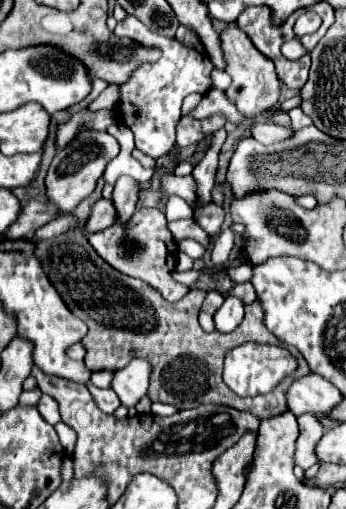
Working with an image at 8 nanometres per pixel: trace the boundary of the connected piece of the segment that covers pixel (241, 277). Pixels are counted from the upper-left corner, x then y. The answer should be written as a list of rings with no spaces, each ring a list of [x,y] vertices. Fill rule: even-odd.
[[[244,263],[244,265],[240,265],[238,269],[230,269],[228,275],[230,275],[236,283],[246,283],[246,281],[252,279],[252,269],[254,269],[252,263]]]

